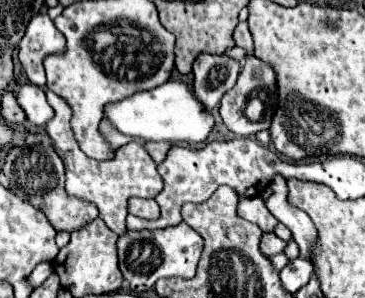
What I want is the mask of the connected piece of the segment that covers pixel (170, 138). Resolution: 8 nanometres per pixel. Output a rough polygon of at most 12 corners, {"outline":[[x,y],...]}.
{"outline":[[184,82],[104,108],[132,138],[204,142],[214,118]]}

